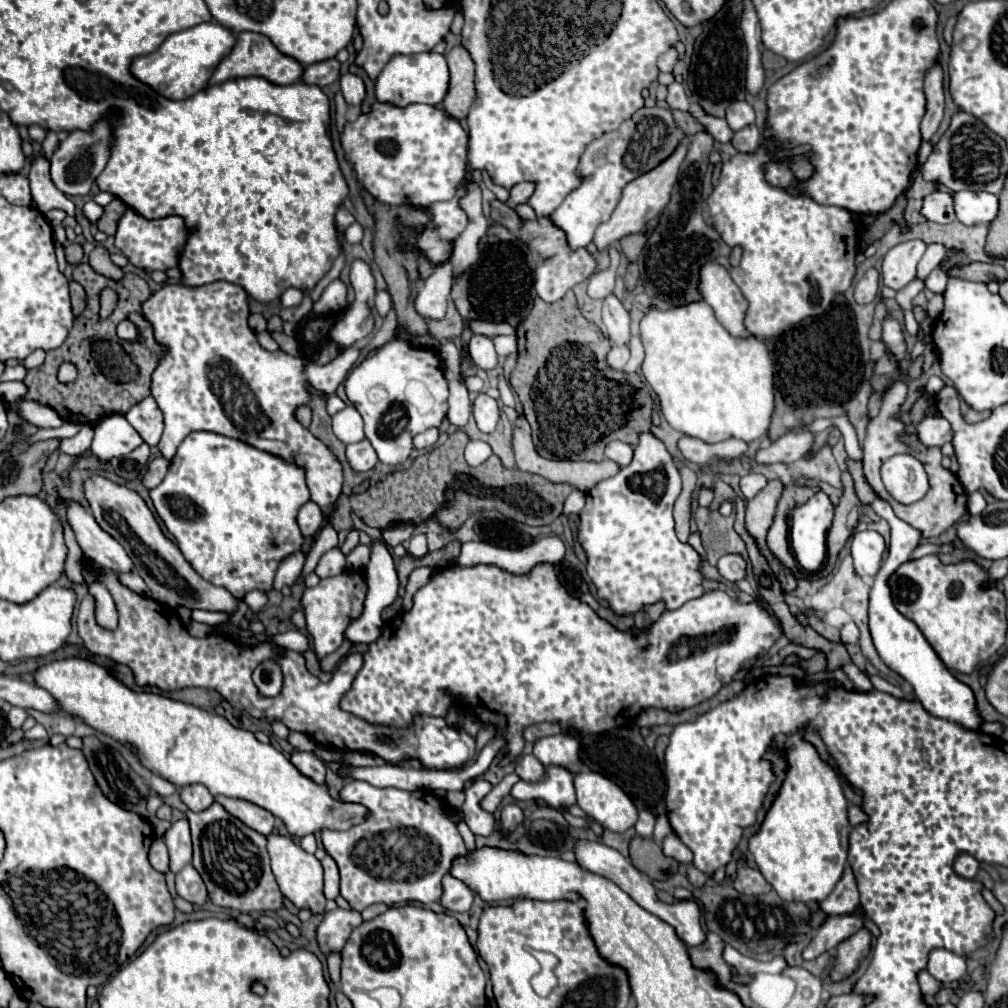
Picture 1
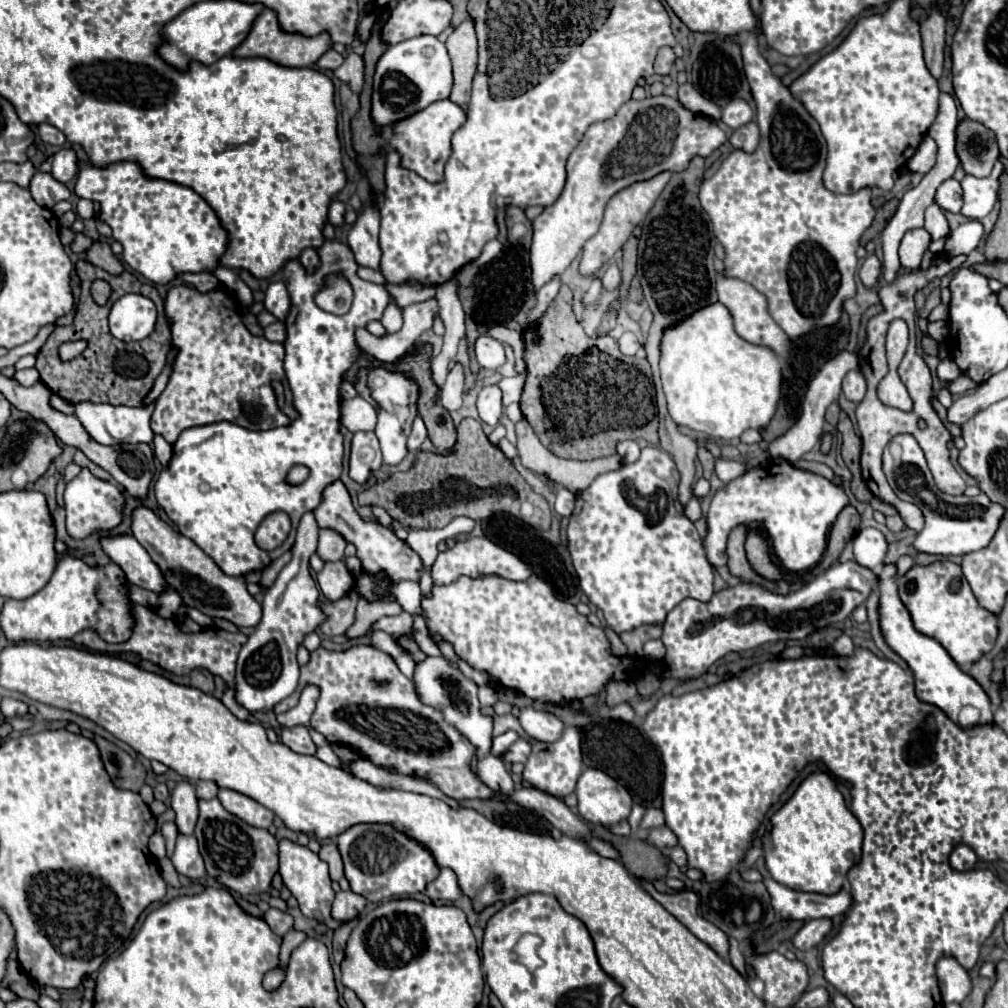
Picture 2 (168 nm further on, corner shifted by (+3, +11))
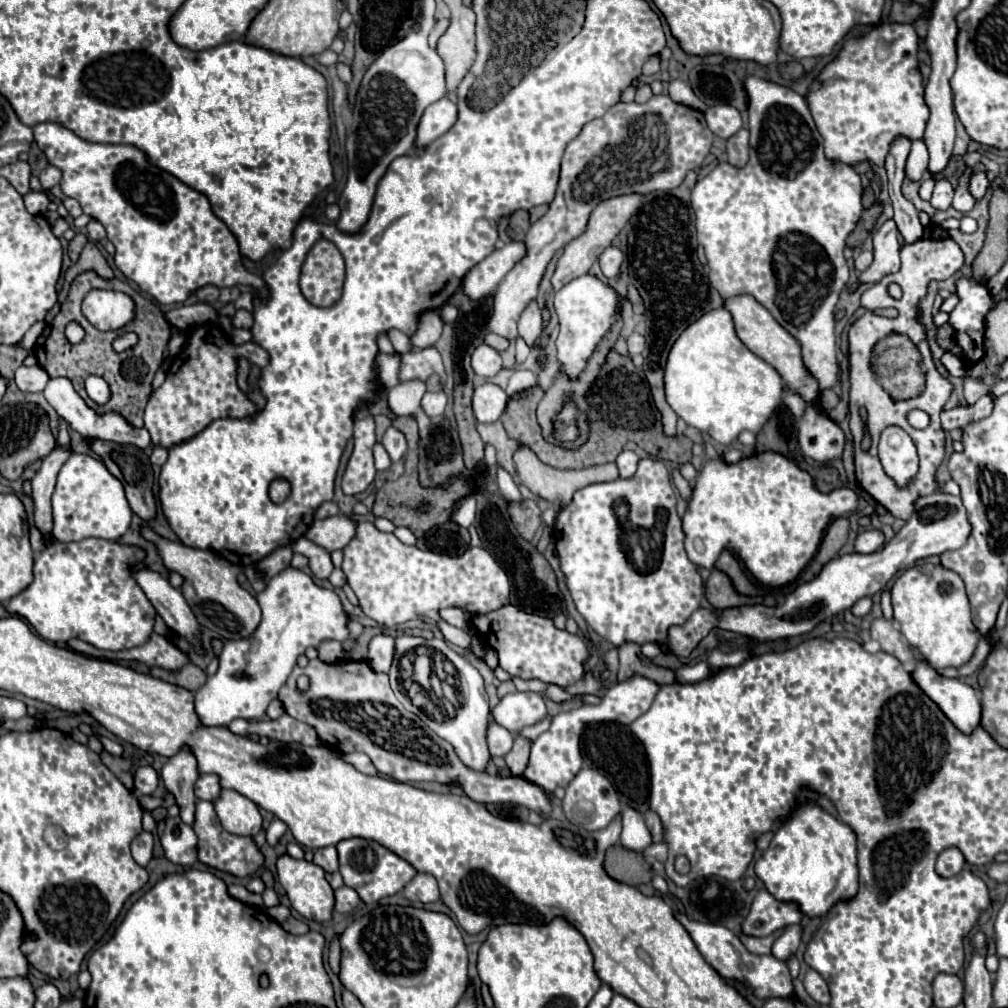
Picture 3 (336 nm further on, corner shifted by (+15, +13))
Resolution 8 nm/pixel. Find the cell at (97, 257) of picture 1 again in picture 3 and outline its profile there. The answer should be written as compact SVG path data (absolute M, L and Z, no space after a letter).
M90 241L84 251L80 253L80 259L76 265L72 265L72 271L74 273L84 273L84 271L96 271L100 277L104 279L112 279L114 273L110 269L110 265L106 263L104 255L100 253L100 249Z

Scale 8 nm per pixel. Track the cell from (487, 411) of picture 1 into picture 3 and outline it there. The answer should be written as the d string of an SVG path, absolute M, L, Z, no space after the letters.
M484 383L474 389L474 399L472 399L472 409L474 415L480 423L494 423L500 419L500 415L506 411L508 405L508 395L502 387L494 383Z

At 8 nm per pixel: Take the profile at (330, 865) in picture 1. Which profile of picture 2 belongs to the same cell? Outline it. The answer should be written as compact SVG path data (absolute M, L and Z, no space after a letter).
M332 841L332 843L322 845L322 849L320 849L318 855L320 855L322 861L328 863L328 867L330 867L330 879L332 881L340 881L344 877L344 871L342 871L342 859L340 859L336 843Z

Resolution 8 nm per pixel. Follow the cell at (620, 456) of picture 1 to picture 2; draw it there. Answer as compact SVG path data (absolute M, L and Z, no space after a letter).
M620 441L620 445L616 445L616 453L626 461L626 463L634 463L640 455L640 447L636 445L636 441Z

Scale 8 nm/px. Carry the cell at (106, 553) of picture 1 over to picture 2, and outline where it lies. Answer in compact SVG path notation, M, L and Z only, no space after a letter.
M132 535L100 537L100 545L102 551L110 557L110 561L122 567L130 583L156 593L164 591L166 583L158 565L150 559L146 549Z

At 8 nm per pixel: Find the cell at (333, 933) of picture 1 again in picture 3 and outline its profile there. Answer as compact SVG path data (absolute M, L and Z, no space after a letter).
M344 885L344 887L336 889L336 905L334 905L336 911L350 913L350 911L354 911L358 907L358 903L360 903L360 897L352 887Z

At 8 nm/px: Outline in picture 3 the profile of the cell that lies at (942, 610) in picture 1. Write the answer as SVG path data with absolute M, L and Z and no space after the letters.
M930 563L914 565L894 581L890 593L894 619L900 623L900 633L930 667L960 667L970 661L980 641L980 633L972 625L964 581L954 571Z

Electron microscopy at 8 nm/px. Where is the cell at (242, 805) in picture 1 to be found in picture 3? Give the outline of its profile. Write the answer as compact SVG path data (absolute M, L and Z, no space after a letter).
M224 789L220 799L214 801L214 809L222 827L232 835L254 837L262 829L262 815L258 805L238 791Z

